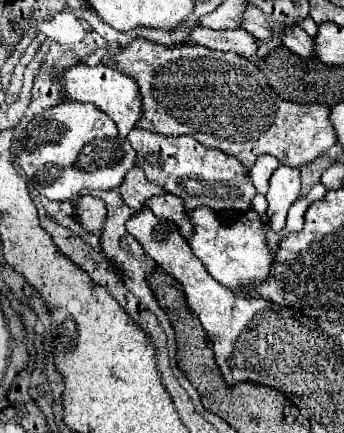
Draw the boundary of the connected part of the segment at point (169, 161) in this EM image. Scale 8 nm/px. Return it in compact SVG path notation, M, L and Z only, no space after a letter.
M132 129L126 139L136 149L136 165L144 169L148 181L180 197L186 211L202 205L210 209L250 209L256 189L250 181L250 175L240 167L240 161L236 161L236 157L216 149L208 149L196 139L184 135L164 137L142 129Z

